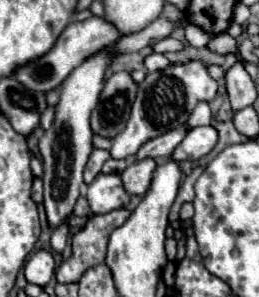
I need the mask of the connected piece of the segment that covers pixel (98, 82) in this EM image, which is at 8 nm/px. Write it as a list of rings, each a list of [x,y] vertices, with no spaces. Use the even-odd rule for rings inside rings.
[[[101,50],[93,54],[89,60],[85,60],[81,66],[77,66],[63,80],[61,100],[55,108],[55,122],[39,140],[39,150],[41,150],[43,164],[45,164],[45,174],[43,174],[45,202],[43,204],[45,204],[51,230],[57,230],[59,226],[67,224],[73,214],[73,208],[79,196],[79,186],[83,184],[83,168],[93,150],[91,146],[93,132],[89,128],[89,114],[99,100],[99,92],[103,90],[103,74],[105,74],[109,60],[111,60],[111,54]]]

